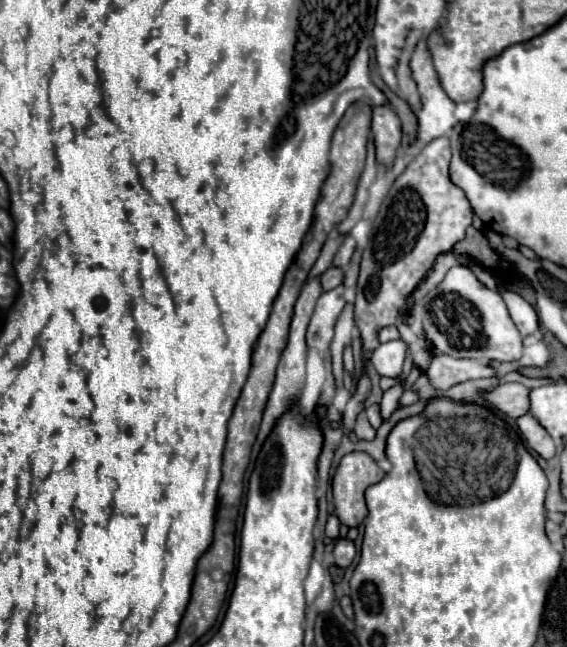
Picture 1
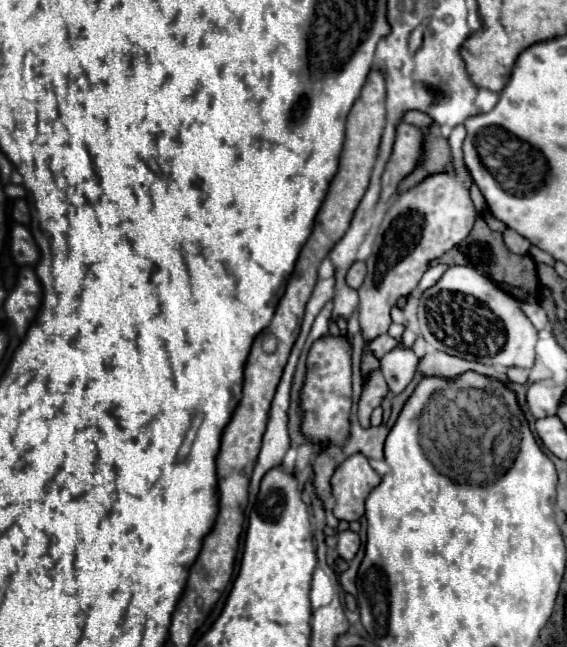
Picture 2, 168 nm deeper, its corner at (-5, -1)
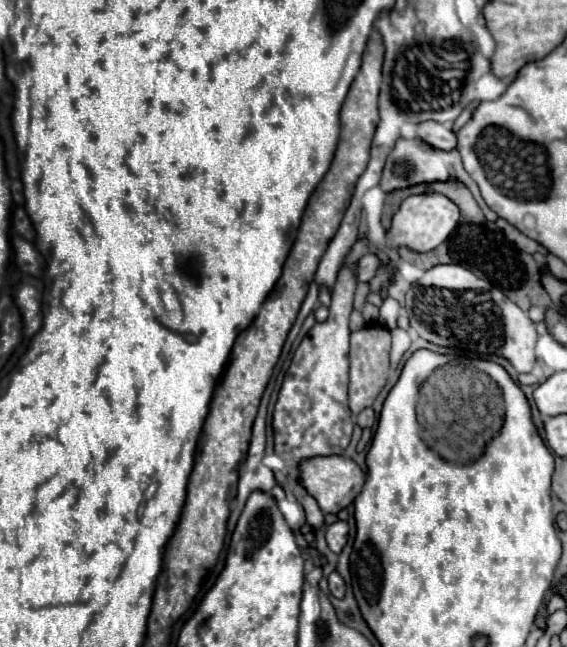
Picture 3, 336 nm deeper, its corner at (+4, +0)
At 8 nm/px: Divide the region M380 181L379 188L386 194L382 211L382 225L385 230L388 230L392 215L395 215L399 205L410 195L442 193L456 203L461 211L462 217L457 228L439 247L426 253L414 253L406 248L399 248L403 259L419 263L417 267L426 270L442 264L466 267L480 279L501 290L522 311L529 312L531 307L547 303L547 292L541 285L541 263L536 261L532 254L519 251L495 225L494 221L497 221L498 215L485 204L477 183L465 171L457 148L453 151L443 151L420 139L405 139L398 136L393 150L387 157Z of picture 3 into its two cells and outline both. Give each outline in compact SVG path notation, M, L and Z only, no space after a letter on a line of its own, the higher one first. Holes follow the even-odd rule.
M398 136L393 150L391 150L391 153L387 157L379 188L386 194L387 192L404 189L404 187L410 187L410 185L418 183L447 180L448 177L456 177L456 179L462 181L469 188L487 221L497 221L498 215L485 204L477 183L465 171L461 154L457 151L457 148L453 151L443 151L431 147L431 145L424 143L420 139L405 139L405 137Z
M448 177L447 180L424 182L404 189L396 189L386 193L384 209L382 211L382 225L385 230L390 226L392 215L395 215L399 205L407 196L423 194L427 192L442 193L449 197L453 203L457 204L461 211L461 218L457 228L453 230L447 240L443 241L434 251L426 253L414 253L406 248L399 248L399 253L403 259L411 263L419 263L417 267L421 269L431 269L435 265L456 264L466 267L467 270L475 273L480 279L491 283L491 286L497 287L506 297L511 299L522 311L529 312L533 306L545 305L547 303L547 292L541 285L542 265L536 261L532 254L519 251L517 246L510 243L505 237L503 231L495 225L495 222L489 222L483 216L479 204L462 181L456 177Z

